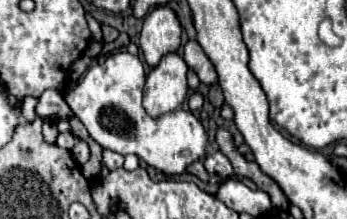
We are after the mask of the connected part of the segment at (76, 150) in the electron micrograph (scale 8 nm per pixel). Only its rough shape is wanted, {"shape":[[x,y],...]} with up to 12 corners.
{"shape":[[84,140],[72,148],[72,156],[78,164],[90,158],[88,144]]}

